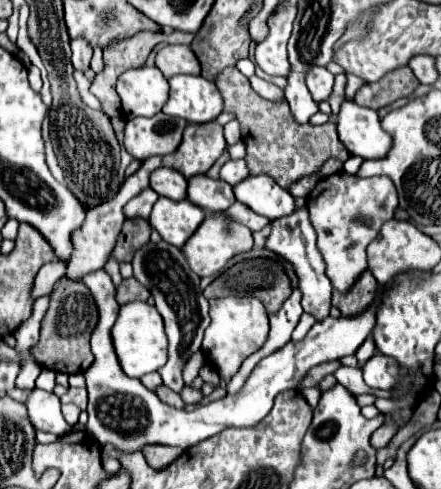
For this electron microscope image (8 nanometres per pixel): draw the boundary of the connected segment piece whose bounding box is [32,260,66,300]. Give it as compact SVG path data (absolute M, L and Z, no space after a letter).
M52 260L48 264L44 264L40 268L40 272L36 274L34 280L34 288L32 288L32 298L40 298L44 294L52 292L52 286L66 274L66 262L64 260Z

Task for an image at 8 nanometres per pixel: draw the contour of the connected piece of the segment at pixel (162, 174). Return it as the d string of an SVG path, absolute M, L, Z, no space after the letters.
M156 168L150 174L150 188L158 196L164 196L170 200L184 200L188 182L180 172L176 172L172 168Z

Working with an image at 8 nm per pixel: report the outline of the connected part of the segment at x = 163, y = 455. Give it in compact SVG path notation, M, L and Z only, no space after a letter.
M148 444L146 448L142 448L142 454L154 470L162 470L168 464L172 464L182 454L182 450L170 448L170 446L160 446L160 444Z

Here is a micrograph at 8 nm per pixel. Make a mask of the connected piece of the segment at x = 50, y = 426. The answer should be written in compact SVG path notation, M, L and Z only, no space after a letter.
M34 390L26 402L30 420L36 430L52 432L52 434L66 434L72 430L70 424L66 424L62 412L60 412L60 398L54 392L46 390Z

